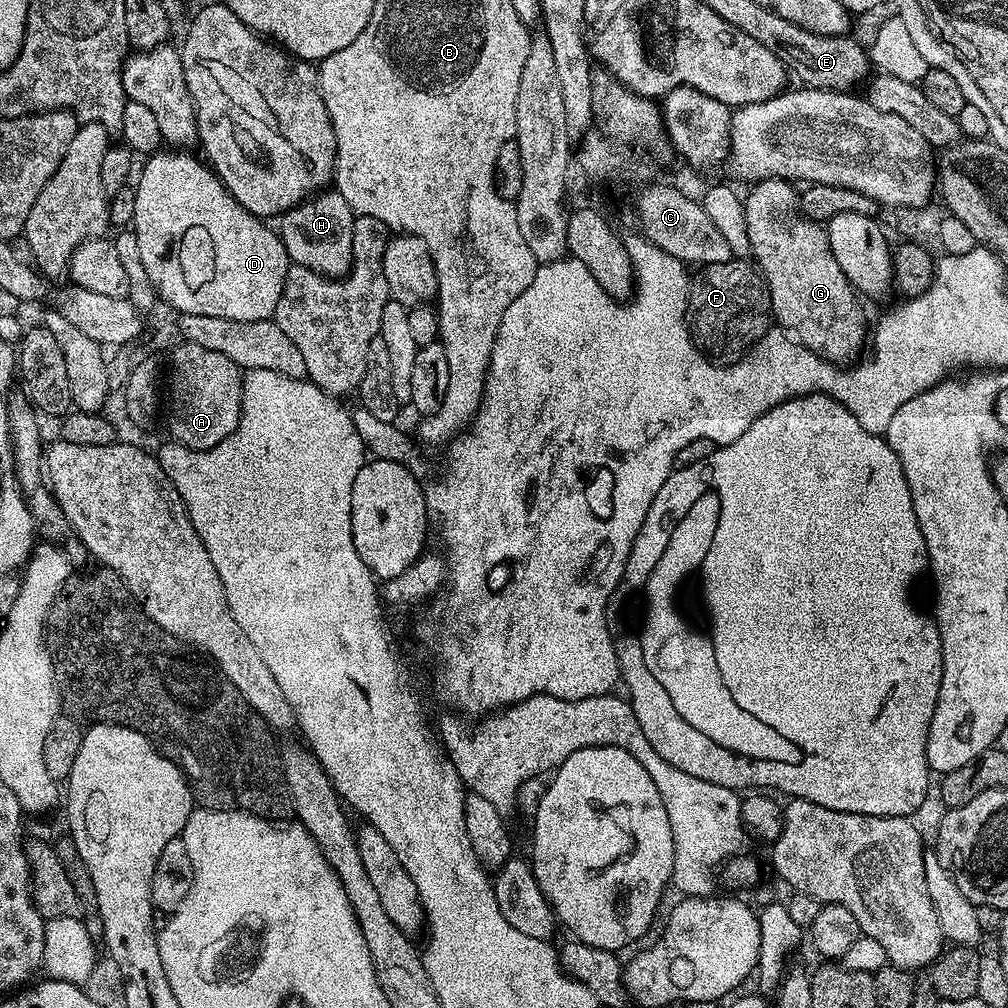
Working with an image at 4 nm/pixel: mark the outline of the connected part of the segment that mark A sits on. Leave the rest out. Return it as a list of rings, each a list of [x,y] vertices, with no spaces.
[[[180,342],[171,349],[172,369],[166,372],[166,412],[168,408],[168,428],[172,431],[171,439],[177,444],[185,444],[190,450],[198,450],[205,452],[214,446],[218,446],[218,442],[222,442],[233,432],[240,421],[240,411],[242,410],[242,386],[244,385],[244,372],[234,362],[230,362],[230,358],[226,358],[226,354],[222,354],[218,350],[206,350],[203,346]]]

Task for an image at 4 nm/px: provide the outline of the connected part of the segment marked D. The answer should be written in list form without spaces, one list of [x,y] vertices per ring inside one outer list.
[[[161,150],[159,152],[151,153],[147,157],[148,160],[144,164],[144,169],[140,172],[140,181],[134,184],[136,190],[136,197],[134,198],[134,218],[132,219],[131,227],[134,229],[136,233],[136,237],[138,238],[138,251],[142,253],[142,266],[146,266],[146,274],[150,274],[150,282],[156,288],[156,295],[159,297],[161,301],[164,300],[169,304],[172,308],[177,308],[177,313],[183,314],[185,316],[189,316],[190,314],[207,314],[210,318],[230,318],[234,322],[258,322],[259,320],[271,320],[275,317],[276,307],[278,306],[278,298],[282,298],[282,290],[284,289],[284,283],[286,282],[286,274],[288,273],[288,265],[290,263],[288,259],[288,255],[286,254],[286,246],[280,241],[280,233],[277,231],[275,227],[267,228],[265,221],[261,219],[259,216],[255,216],[252,212],[247,212],[240,205],[239,202],[231,194],[228,192],[228,188],[220,181],[220,177],[216,175],[215,172],[212,171],[211,167],[199,155],[191,156],[191,151],[188,150]]]

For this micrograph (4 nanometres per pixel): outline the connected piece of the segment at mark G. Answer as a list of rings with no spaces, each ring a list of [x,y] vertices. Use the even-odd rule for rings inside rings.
[[[757,180],[749,188],[752,189],[749,190],[748,196],[746,192],[743,202],[746,234],[750,234],[752,247],[750,256],[768,283],[775,323],[823,360],[841,366],[855,361],[865,351],[870,328],[869,325],[864,325],[864,312],[860,309],[861,297],[846,278],[846,274],[842,274],[842,266],[838,266],[834,259],[834,250],[830,250],[827,227],[821,221],[811,220],[800,211],[800,197],[789,181]]]

